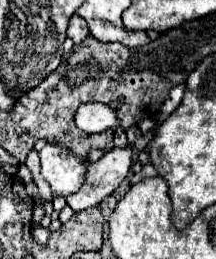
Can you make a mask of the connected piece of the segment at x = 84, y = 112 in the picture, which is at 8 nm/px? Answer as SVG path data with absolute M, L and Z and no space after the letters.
M88 103L88 105L82 105L76 113L76 125L86 131L86 133L97 133L98 131L104 131L104 129L112 129L116 133L114 137L114 147L126 147L128 145L128 139L126 139L126 133L118 127L118 121L116 121L116 115L114 111L104 105L104 103Z

